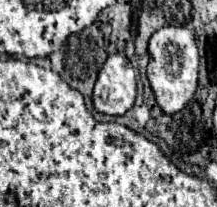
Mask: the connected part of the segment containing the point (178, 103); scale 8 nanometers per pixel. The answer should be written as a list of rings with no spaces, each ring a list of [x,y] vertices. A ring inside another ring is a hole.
[[[162,27],[150,37],[150,63],[148,63],[148,81],[154,91],[154,97],[164,113],[178,113],[196,93],[199,75],[199,52],[194,31],[188,27]]]

